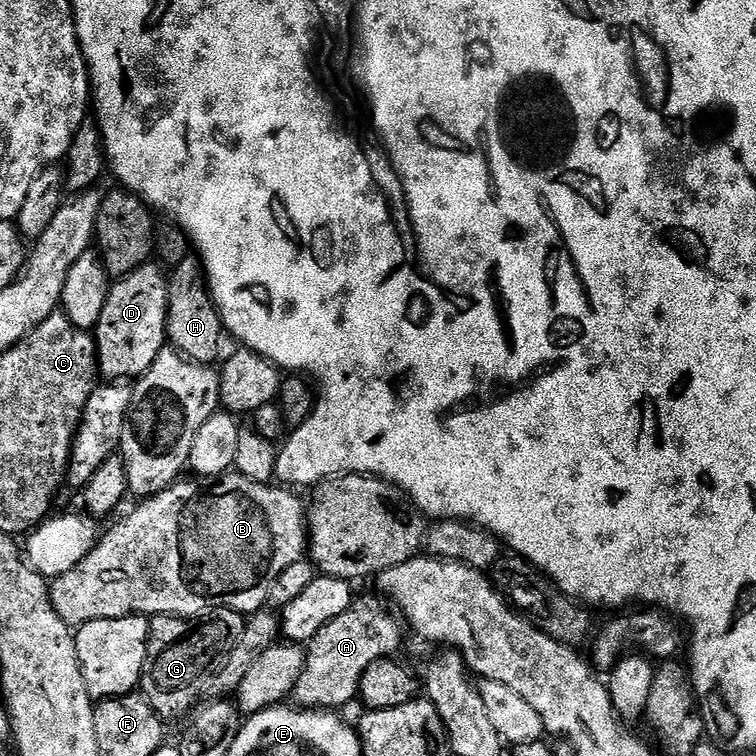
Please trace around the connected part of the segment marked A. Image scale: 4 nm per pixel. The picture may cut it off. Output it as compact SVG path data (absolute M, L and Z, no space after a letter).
M357 595L347 610L338 614L338 618L326 622L326 626L322 626L322 630L318 630L318 634L314 634L314 638L308 641L306 662L302 666L302 674L299 675L298 682L294 686L291 699L305 710L339 710L342 706L346 706L346 702L357 699L362 674L366 674L370 662L396 654L400 643L404 640L403 631L405 632L405 629L397 613L379 595Z

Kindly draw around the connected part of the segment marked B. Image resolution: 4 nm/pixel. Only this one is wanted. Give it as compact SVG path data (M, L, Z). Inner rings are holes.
M229 470L220 476L206 476L203 478L181 479L172 484L166 490L162 490L157 496L149 496L141 499L140 504L125 520L120 520L108 533L101 535L96 544L66 574L55 577L51 581L50 591L52 593L52 609L66 622L69 628L75 630L81 628L86 622L98 622L99 620L109 620L110 618L126 618L127 616L183 616L185 618L195 617L205 610L215 610L217 608L229 608L241 614L251 614L259 612L268 604L268 595L278 582L278 574L286 570L286 566L291 566L293 562L305 559L306 545L308 543L308 518L306 515L306 504L295 496L295 491L284 486L275 486L271 483L260 484L257 480L252 480L244 476L241 472Z

